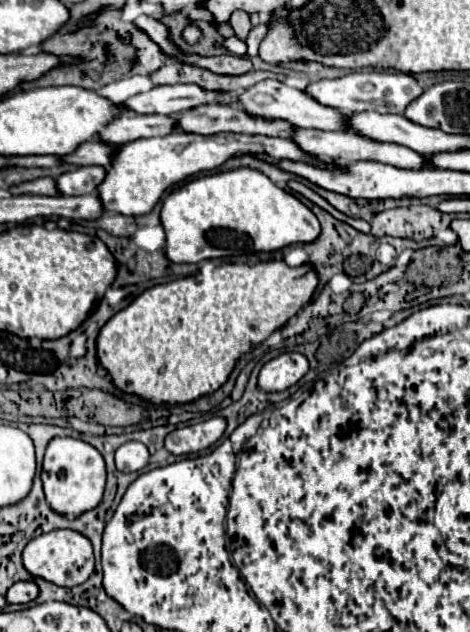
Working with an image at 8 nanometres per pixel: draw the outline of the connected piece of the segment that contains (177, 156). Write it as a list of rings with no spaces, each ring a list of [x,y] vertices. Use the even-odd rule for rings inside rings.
[[[170,133],[168,137],[148,137],[118,145],[110,155],[110,167],[106,167],[104,181],[96,187],[102,209],[120,215],[146,215],[150,213],[164,191],[190,175],[210,171],[222,165],[232,155],[254,155],[268,153],[276,159],[308,161],[316,167],[332,167],[330,163],[302,153],[292,139],[284,137],[262,137],[262,135],[236,135],[216,133],[212,137],[188,137],[188,133]]]

